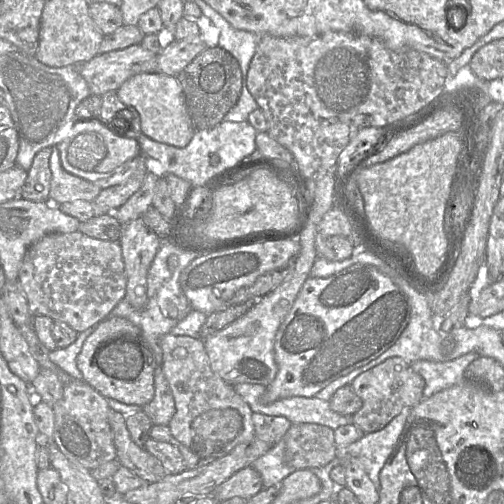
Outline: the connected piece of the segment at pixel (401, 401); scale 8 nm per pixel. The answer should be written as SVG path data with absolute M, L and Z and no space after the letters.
M392 357L359 374L351 386L362 400L362 407L352 416L352 421L367 434L383 429L404 408L418 405L423 400L425 381L402 358Z

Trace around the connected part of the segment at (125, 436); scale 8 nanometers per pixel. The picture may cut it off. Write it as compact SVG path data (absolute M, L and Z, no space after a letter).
M111 409L108 420L113 433L117 460L124 467L148 483L161 481L168 475L157 458L132 440L127 429L126 416Z

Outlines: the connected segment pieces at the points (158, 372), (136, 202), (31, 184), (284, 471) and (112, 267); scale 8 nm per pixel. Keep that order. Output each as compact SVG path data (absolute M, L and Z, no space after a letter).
M161 366L154 371L155 394L150 403L142 407L152 425L168 426L175 414L175 401Z
M147 172L140 189L135 192L119 209L114 212L121 224L142 217L152 206L156 185L159 177L152 172Z
M47 147L35 155L21 190L22 198L34 202L48 201L52 178L50 169L51 153L52 147Z
M282 438L276 445L252 463L252 467L260 474L263 488L280 484L294 469L284 462L285 441Z
M78 230L66 234L48 234L34 242L23 258L19 271L20 283L32 316L42 315L66 323L78 333L95 327L111 315L126 296L125 264L119 242L89 237Z

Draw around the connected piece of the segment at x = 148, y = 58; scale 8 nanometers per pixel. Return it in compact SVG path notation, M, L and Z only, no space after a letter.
M141 44L98 54L79 65L79 72L91 94L102 96L140 73L159 73L158 54Z

